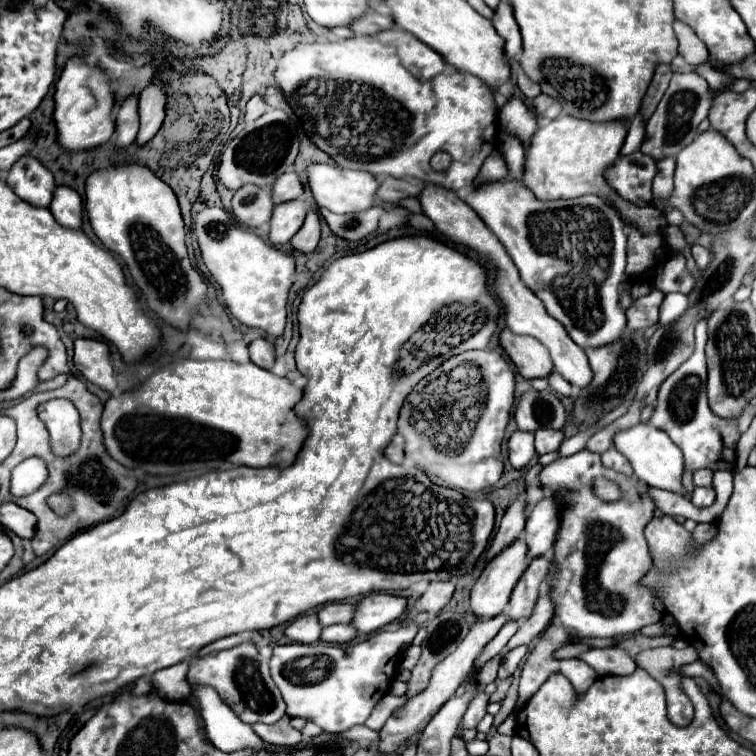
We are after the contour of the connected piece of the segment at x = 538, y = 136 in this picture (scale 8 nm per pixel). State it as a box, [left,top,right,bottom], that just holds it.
[524,115,666,233]

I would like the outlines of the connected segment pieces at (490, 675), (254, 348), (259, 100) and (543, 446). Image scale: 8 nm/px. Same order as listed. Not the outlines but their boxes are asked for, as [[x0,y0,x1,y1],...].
[[477,647,508,687],[248,339,274,369],[246,95,268,121],[534,427,564,455]]

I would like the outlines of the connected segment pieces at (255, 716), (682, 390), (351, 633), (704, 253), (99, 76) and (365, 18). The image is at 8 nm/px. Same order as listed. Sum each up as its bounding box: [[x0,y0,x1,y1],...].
[[188,641,286,725],[650,321,738,471],[320,625,358,643],[692,245,710,269],[54,59,114,153],[350,11,396,35]]

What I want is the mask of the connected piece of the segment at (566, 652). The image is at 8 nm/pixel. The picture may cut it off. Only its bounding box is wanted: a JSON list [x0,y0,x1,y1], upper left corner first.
[554,644,591,659]

